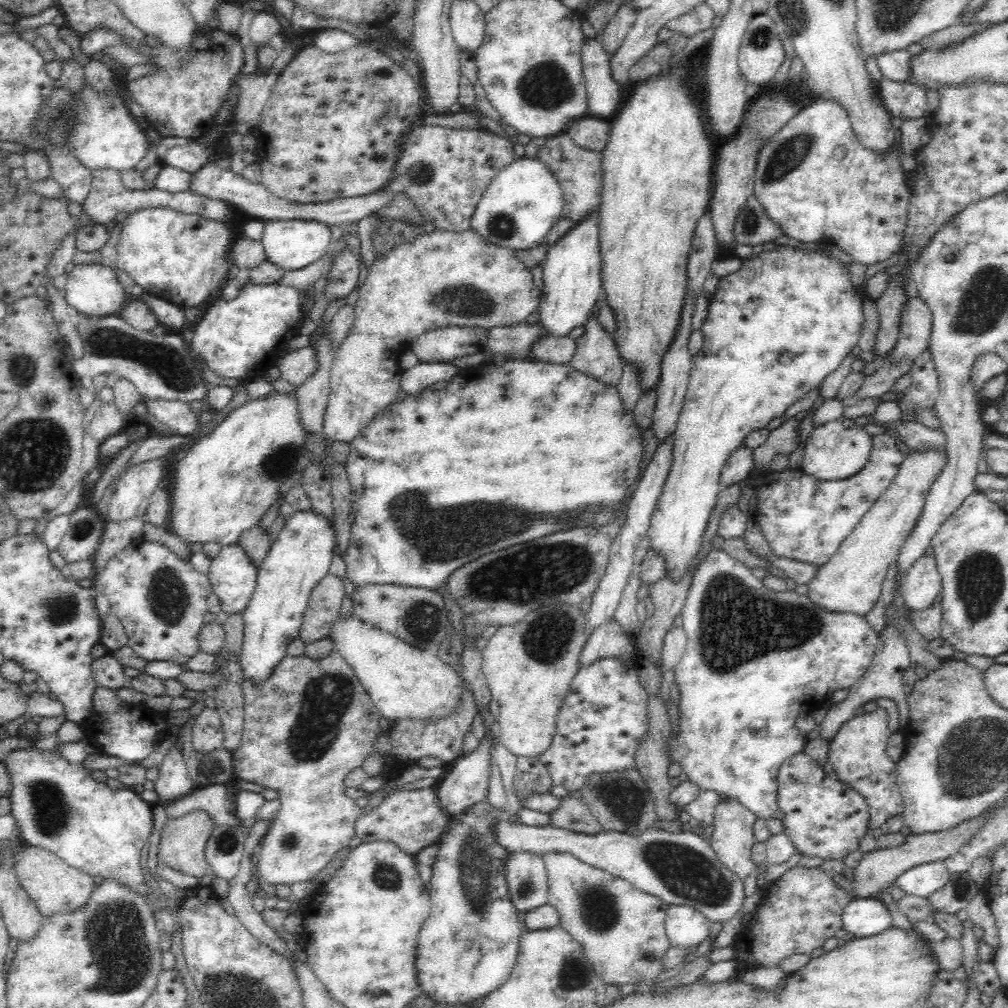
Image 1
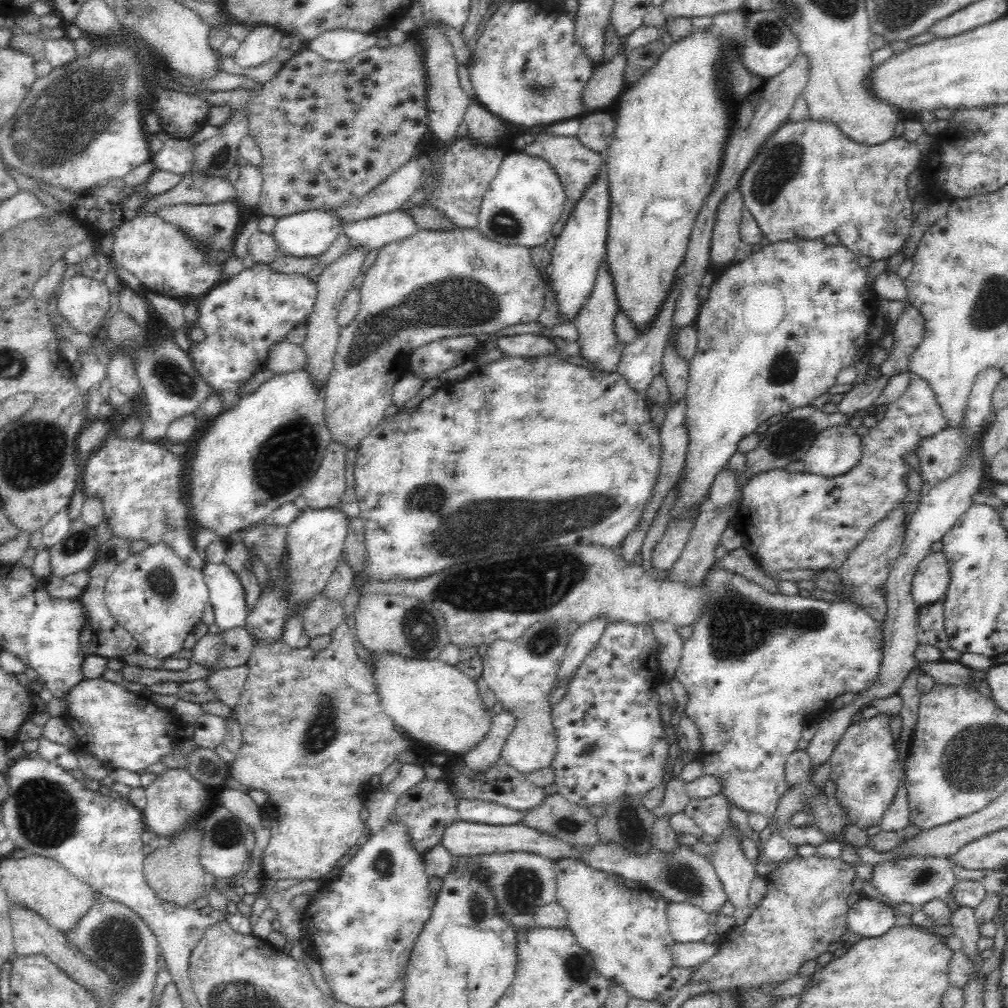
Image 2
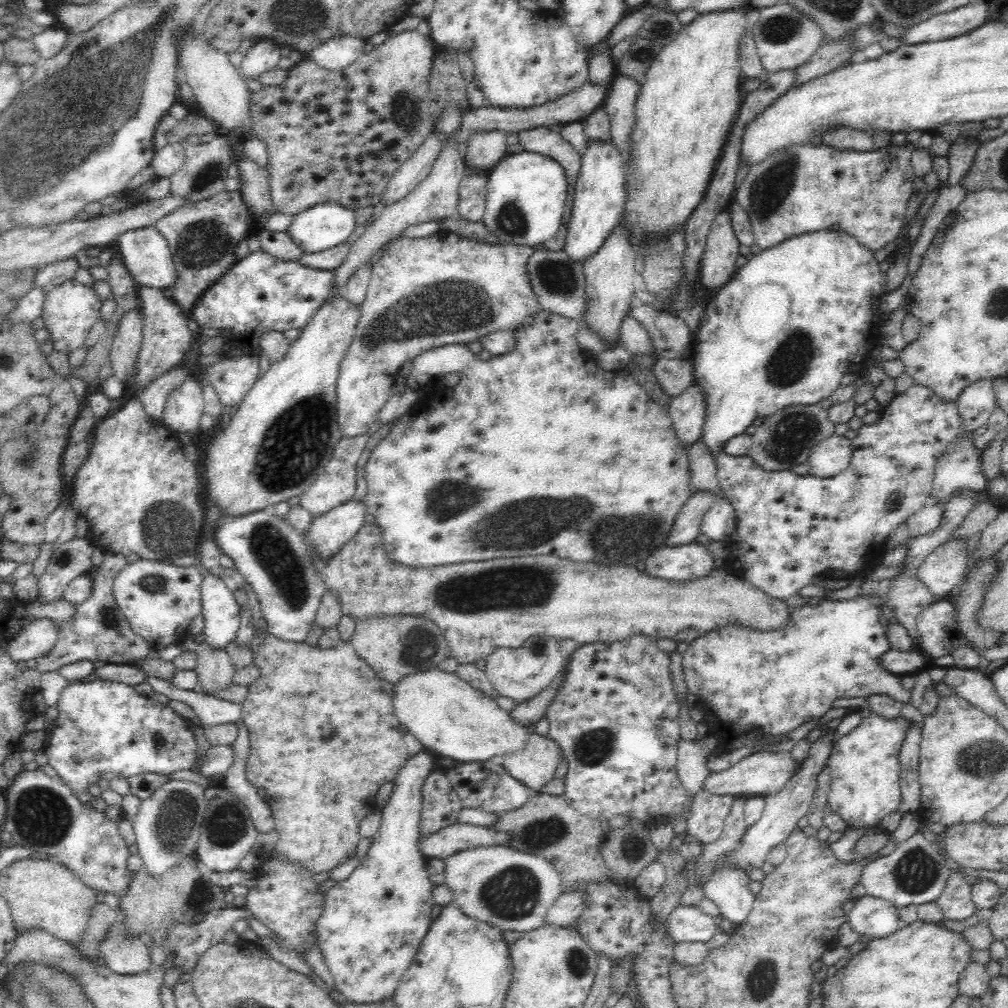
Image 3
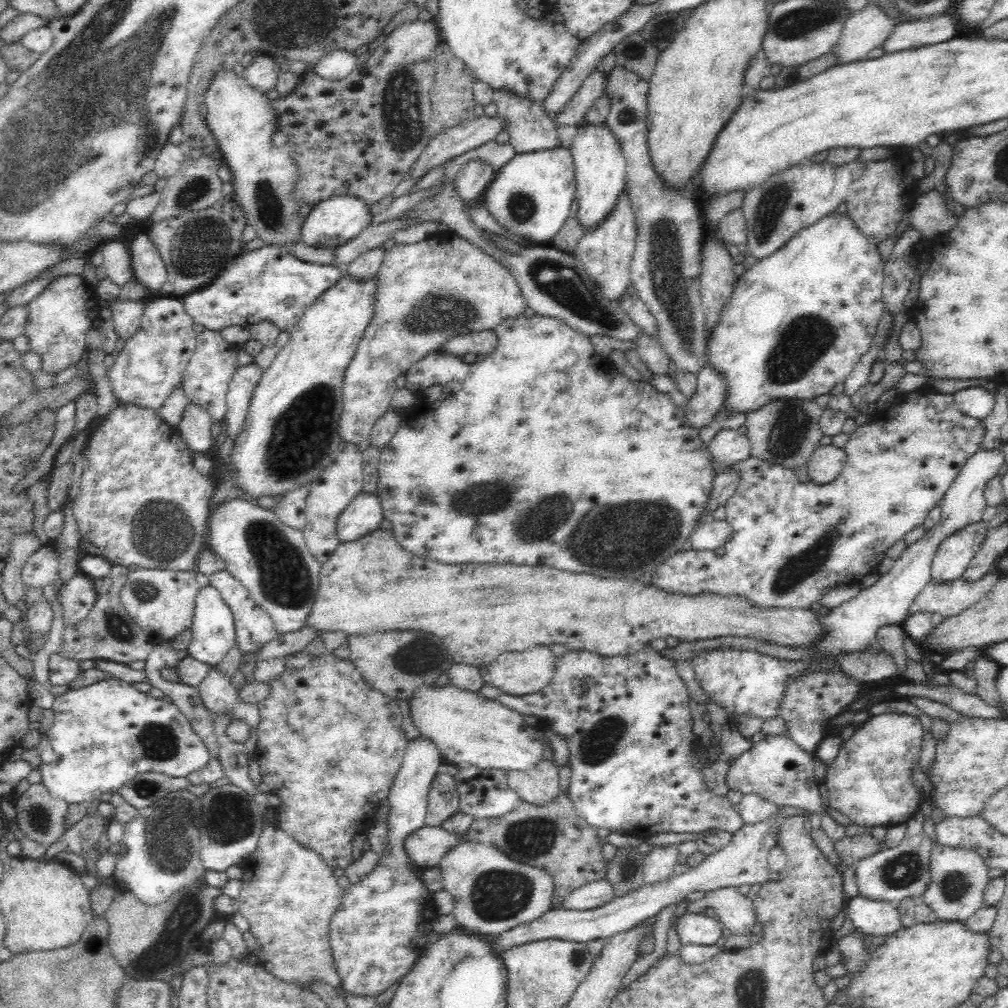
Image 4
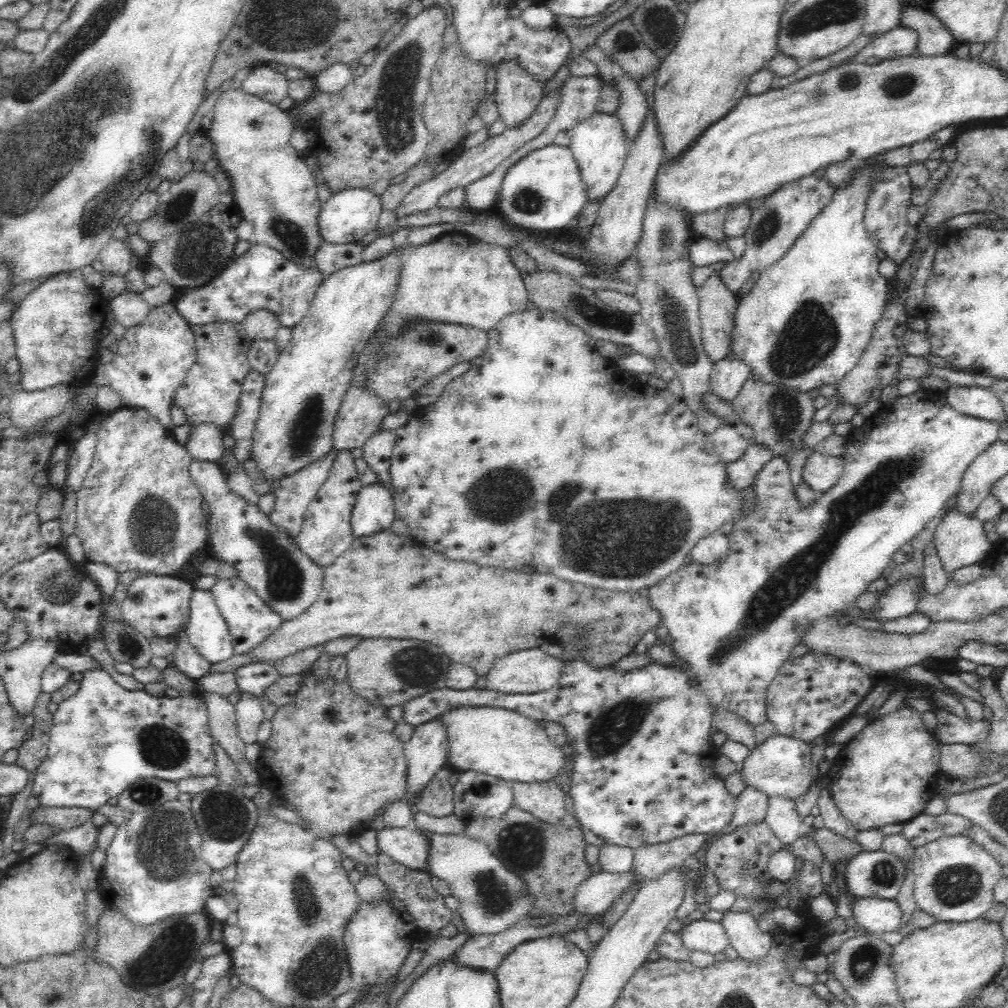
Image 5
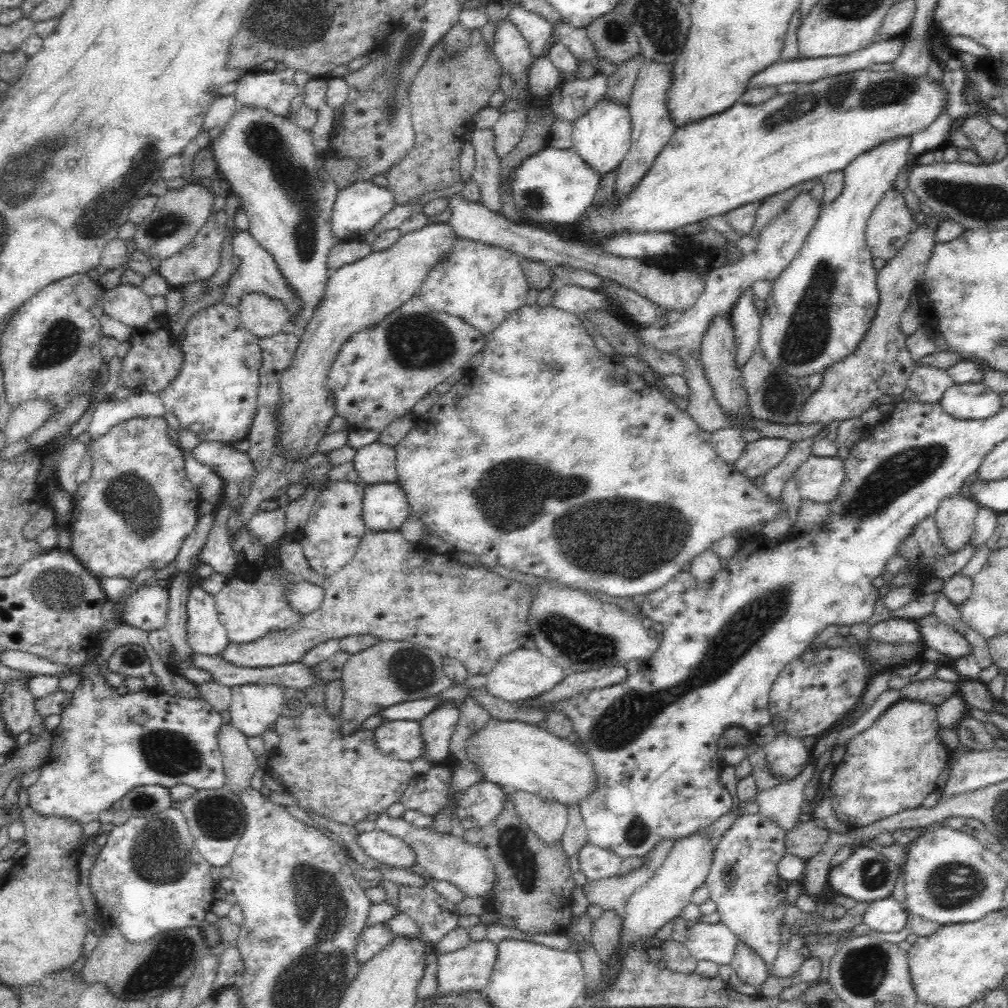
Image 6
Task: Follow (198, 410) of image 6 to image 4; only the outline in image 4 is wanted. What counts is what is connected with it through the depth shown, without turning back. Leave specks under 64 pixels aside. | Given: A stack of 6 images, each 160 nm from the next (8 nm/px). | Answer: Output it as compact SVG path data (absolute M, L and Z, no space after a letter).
M203 329L197 336L198 344L188 366L184 371L181 388L186 394L188 403L200 406L213 421L223 421L227 413L228 388L234 378L238 365L239 343L229 343L222 335L221 330Z

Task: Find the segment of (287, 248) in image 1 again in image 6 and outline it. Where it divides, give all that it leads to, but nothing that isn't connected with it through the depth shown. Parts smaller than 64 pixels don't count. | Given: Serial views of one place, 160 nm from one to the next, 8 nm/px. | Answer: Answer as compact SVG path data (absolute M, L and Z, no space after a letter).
M356 180L338 191L332 211L332 234L340 242L363 239L370 228L376 226L388 211L396 206L392 192L386 186L379 186L372 181Z

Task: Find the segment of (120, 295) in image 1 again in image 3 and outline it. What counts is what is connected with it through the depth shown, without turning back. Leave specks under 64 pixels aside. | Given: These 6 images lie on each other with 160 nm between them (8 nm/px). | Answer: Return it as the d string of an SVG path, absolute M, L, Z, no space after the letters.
M75 279L68 280L46 293L40 317L49 333L48 340L51 340L52 351L63 352L68 356L73 350L82 347L90 329L100 320L102 305L92 287L84 286Z

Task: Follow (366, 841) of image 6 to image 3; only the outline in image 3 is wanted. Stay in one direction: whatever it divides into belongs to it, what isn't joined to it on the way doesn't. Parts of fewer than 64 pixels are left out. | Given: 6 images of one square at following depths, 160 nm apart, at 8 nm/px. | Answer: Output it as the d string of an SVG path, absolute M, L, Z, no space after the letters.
M454 823L436 830L432 834L418 838L418 849L425 859L445 860L459 850L468 850L476 846L504 845L512 835L504 831L490 830L486 825Z

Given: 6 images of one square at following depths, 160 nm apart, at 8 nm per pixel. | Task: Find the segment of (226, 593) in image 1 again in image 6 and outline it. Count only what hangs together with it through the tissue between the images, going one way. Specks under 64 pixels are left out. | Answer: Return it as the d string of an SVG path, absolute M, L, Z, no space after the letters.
M201 586L189 590L186 600L186 641L193 652L216 656L230 639L220 623L215 607L215 596Z

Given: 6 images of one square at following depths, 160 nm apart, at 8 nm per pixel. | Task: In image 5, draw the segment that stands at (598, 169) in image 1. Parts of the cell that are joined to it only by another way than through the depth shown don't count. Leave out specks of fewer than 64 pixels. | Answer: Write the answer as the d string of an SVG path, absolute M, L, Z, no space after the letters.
M506 58L497 65L497 86L494 92L499 118L508 127L520 126L542 100L543 85L515 58Z

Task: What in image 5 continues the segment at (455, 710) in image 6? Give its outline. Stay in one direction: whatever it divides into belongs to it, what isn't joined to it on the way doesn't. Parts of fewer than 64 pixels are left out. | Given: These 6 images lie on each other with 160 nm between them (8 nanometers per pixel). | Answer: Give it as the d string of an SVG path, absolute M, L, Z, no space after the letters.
M439 717L416 726L405 746L406 761L408 762L408 794L406 799L414 805L418 791L422 791L430 779L443 767L447 767L448 728Z

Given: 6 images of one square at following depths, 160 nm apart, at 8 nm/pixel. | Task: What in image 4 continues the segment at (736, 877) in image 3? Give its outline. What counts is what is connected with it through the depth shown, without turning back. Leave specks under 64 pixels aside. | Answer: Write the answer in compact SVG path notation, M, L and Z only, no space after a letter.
M735 886L713 890L700 900L688 902L680 916L704 911L716 916L720 924L730 931L730 935L744 935L757 922L753 901L738 893Z

